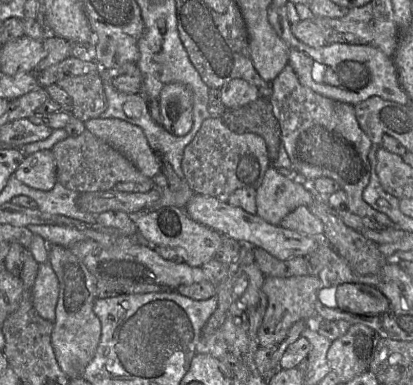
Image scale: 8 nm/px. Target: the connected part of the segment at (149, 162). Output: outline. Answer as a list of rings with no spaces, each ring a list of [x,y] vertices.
[[[95,118],[85,123],[86,130],[119,151],[145,176],[153,178],[161,172],[157,153],[148,144],[143,130],[134,124],[117,118]]]

